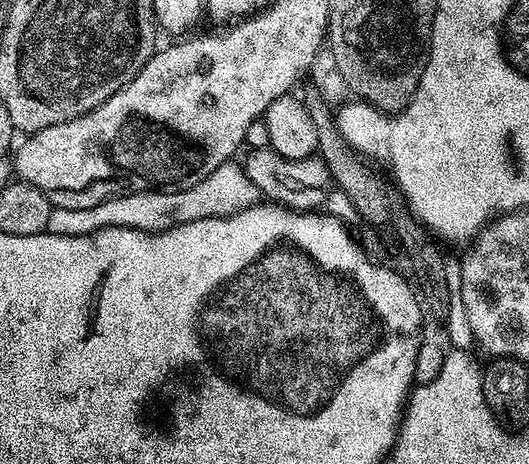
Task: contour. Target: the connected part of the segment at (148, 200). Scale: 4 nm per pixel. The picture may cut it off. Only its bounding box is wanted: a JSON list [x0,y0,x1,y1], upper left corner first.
[122,162,261,232]

